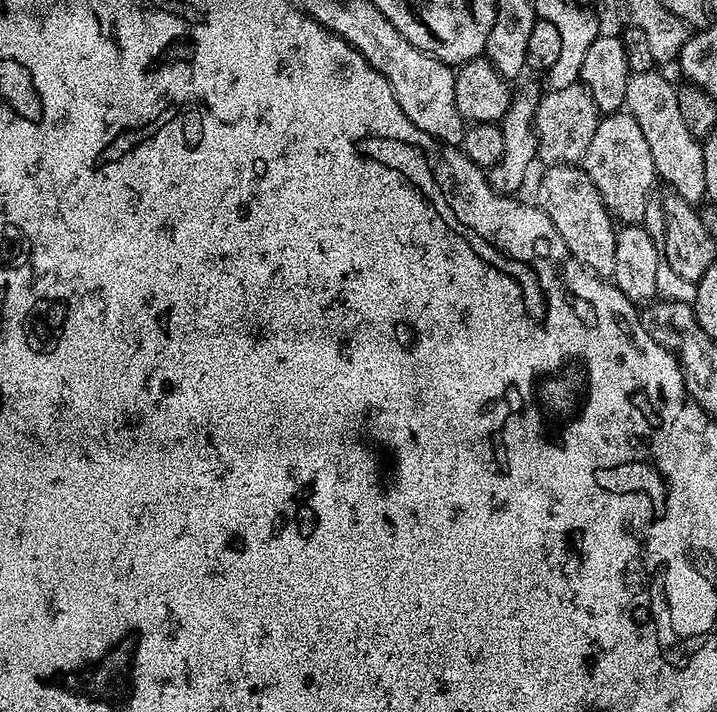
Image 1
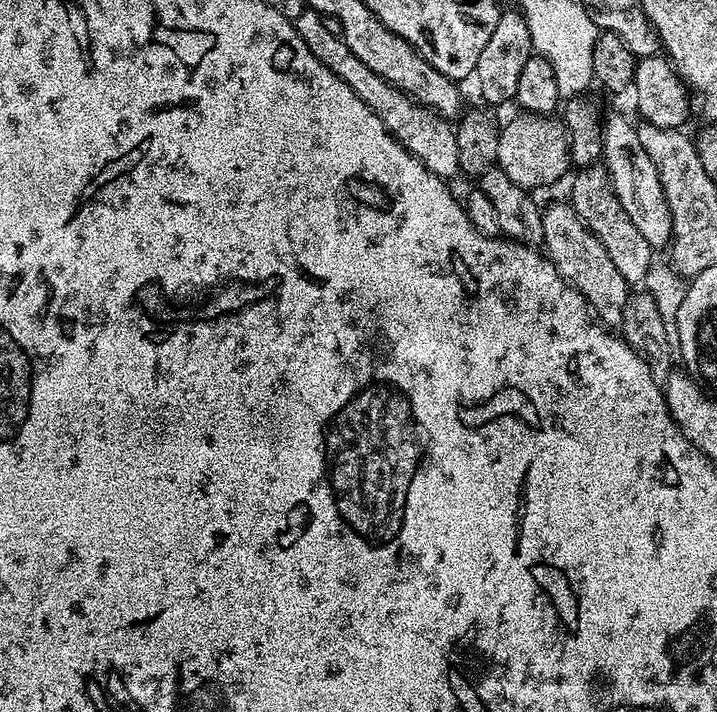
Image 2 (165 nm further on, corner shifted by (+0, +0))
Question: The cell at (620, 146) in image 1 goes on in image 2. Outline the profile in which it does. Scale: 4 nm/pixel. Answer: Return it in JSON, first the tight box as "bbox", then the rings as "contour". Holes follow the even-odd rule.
{"bbox":[570,162,654,286],"contour":[[[597,162],[591,168],[579,169],[575,174],[577,176],[572,180],[570,197],[572,208],[580,216],[581,222],[595,234],[598,242],[606,246],[606,254],[610,254],[610,262],[614,262],[618,274],[622,274],[630,286],[643,285],[650,276],[648,271],[652,268],[654,249],[646,242],[646,238],[642,238],[638,226],[630,222],[630,214],[622,210],[622,202],[618,202],[618,194],[614,194],[608,169],[603,163]]]}

